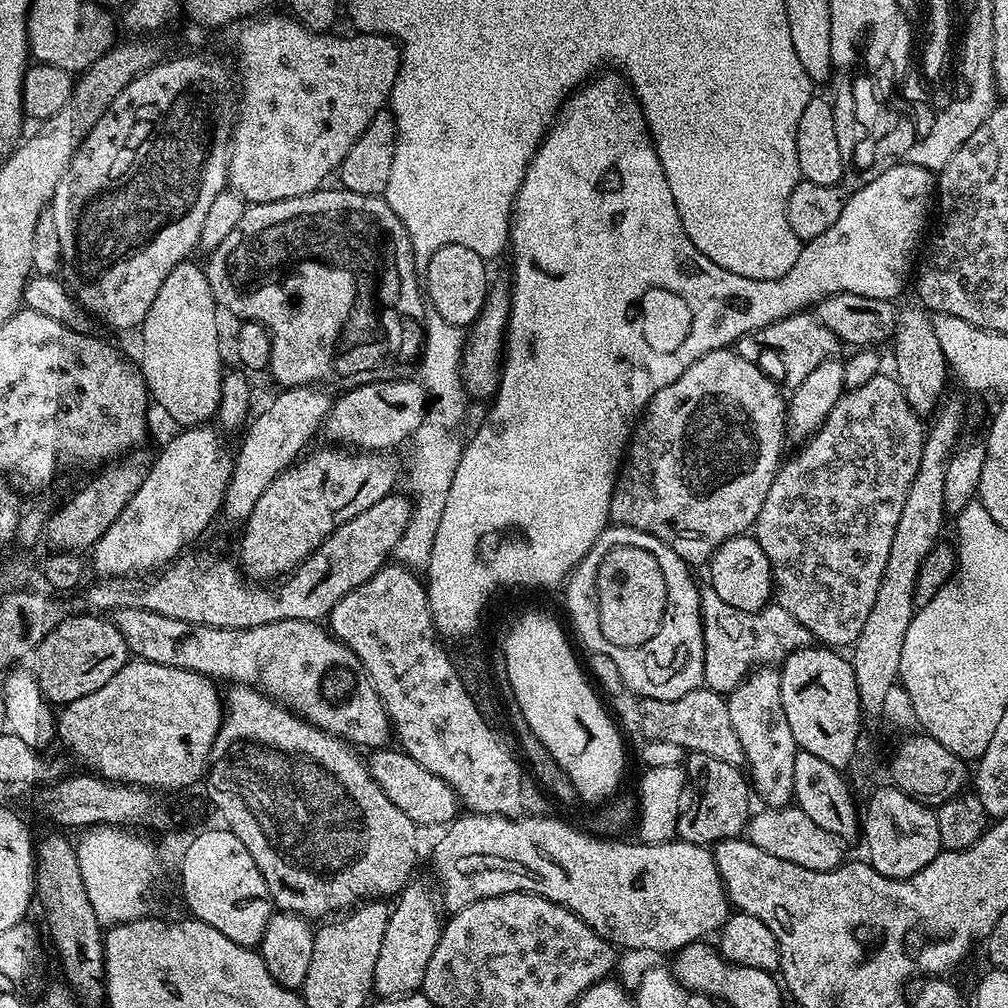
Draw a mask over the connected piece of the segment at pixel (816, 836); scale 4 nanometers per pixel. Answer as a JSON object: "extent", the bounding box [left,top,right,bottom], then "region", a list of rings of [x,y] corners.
{"extent":[746,806,843,872],"region":[[[795,806],[786,808],[762,808],[751,815],[746,829],[747,839],[768,854],[774,854],[783,861],[794,862],[819,872],[831,872],[843,861],[841,841],[829,831],[822,829],[807,817],[806,812]]]}

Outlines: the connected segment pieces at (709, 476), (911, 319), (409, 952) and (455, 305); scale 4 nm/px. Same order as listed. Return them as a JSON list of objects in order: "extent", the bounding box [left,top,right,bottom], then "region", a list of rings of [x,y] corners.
[{"extent":[610,347,786,548],"region":[[[731,347],[719,348],[713,352],[707,352],[702,358],[698,358],[698,362],[694,362],[694,366],[690,366],[686,370],[682,370],[682,374],[678,378],[674,378],[674,382],[670,382],[670,386],[662,386],[662,390],[658,390],[658,394],[654,394],[654,398],[650,398],[648,407],[644,409],[634,431],[631,440],[628,442],[628,451],[626,453],[626,459],[620,469],[620,475],[616,477],[616,488],[612,491],[612,501],[610,502],[610,520],[613,525],[623,526],[626,528],[637,528],[642,530],[646,534],[650,534],[654,538],[658,538],[666,546],[672,548],[672,540],[676,536],[682,536],[684,532],[686,534],[704,534],[708,536],[710,542],[726,542],[730,538],[735,536],[743,536],[755,525],[758,514],[762,510],[762,502],[766,502],[766,494],[770,494],[770,486],[774,482],[776,477],[776,470],[780,467],[782,463],[782,457],[785,455],[784,444],[786,445],[786,400],[782,395],[780,397],[780,392],[776,389],[776,384],[759,368],[759,363],[756,360],[747,360],[744,356],[739,356],[736,351]]]},{"extent":[894,302,950,418],"region":[[[913,302],[896,313],[896,369],[894,375],[899,380],[906,394],[906,402],[922,418],[928,418],[939,409],[945,399],[944,387],[950,380],[950,369],[942,354],[942,346],[938,346],[938,334],[934,334],[934,322],[929,309]]]},{"extent":[372,878,442,997],"region":[[[416,878],[405,884],[395,897],[396,908],[394,904],[389,911],[382,947],[378,949],[378,963],[374,966],[372,987],[377,997],[406,996],[423,985],[426,966],[430,966],[430,954],[434,954],[434,946],[438,946],[442,931],[442,908],[437,893],[433,889],[432,892]]]},{"extent":[422,246,490,329],"region":[[[442,246],[442,250],[434,254],[434,258],[426,261],[426,268],[428,273],[423,273],[422,284],[426,289],[426,300],[431,311],[462,329],[475,324],[490,291],[489,265],[486,261],[466,246]]]}]

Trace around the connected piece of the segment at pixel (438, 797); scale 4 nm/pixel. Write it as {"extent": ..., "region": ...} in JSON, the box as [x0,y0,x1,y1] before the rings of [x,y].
{"extent":[366,746,462,826],"region":[[[385,746],[369,751],[366,756],[368,772],[378,782],[382,794],[406,814],[412,823],[417,826],[423,824],[440,824],[447,826],[456,819],[461,811],[462,805],[456,799],[456,792],[438,774],[430,774],[426,766],[418,766],[414,758],[410,758],[406,753],[396,746]]]}

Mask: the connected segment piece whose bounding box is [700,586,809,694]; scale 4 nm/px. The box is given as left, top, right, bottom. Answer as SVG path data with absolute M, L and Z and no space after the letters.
M710 586L700 588L700 617L704 620L703 687L721 694L733 692L754 668L783 665L785 658L797 648L805 647L809 639L808 631L794 618L794 614L790 614L790 610L782 610L780 604L770 602L756 612L738 610L730 606L730 602L722 602Z

